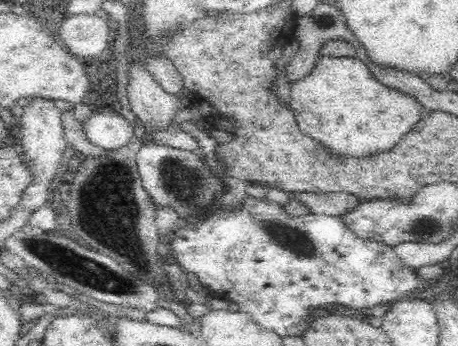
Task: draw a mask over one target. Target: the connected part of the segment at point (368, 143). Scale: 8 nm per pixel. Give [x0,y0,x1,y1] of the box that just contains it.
[288,55,424,156]

